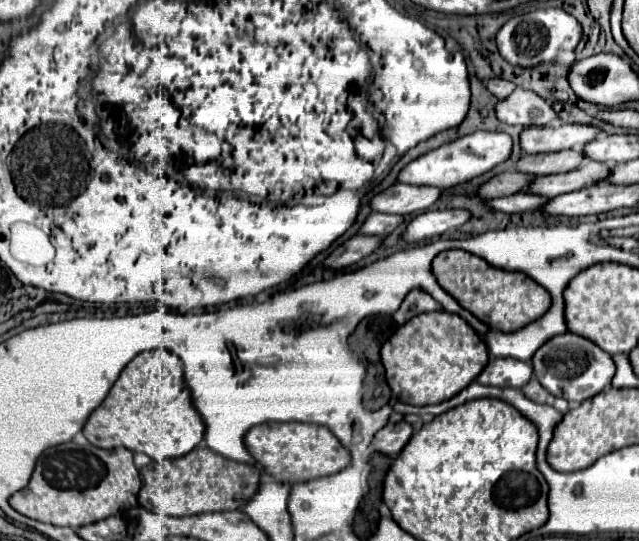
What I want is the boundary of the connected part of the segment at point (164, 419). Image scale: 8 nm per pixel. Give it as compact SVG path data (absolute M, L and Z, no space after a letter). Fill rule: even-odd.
M149 350L149 352L141 352L139 356L135 356L129 362L129 366L125 366L117 382L113 384L105 402L89 416L83 428L83 434L91 444L99 448L123 446L123 448L129 448L131 452L143 452L157 462L163 462L165 458L181 458L189 454L195 446L201 444L203 434L205 434L205 424L193 406L191 394L187 392L181 360L167 350Z

